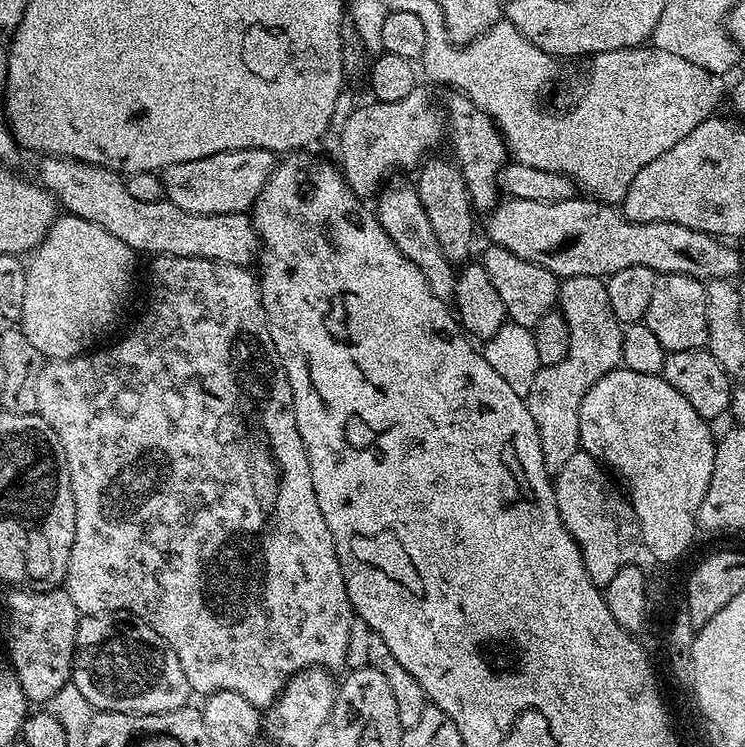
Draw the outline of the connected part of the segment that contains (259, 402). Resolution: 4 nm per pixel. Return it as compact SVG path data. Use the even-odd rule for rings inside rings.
M157 256L151 263L152 284L156 289L149 294L148 305L145 306L140 321L129 330L128 336L122 337L117 344L112 344L109 348L97 347L95 350L85 351L79 356L71 356L69 360L48 360L38 374L36 412L48 423L50 430L54 430L54 434L58 434L58 442L62 442L62 450L66 454L66 466L70 470L70 486L76 507L76 533L74 534L74 546L70 550L66 590L76 609L84 616L96 616L100 612L122 612L136 617L137 620L143 620L158 634L162 634L162 638L166 638L166 642L172 647L174 654L178 654L178 662L182 662L182 670L188 679L188 687L193 693L211 694L230 690L234 694L242 694L242 698L246 698L246 702L250 702L255 708L267 710L276 700L280 699L281 692L288 687L289 680L296 672L300 672L304 668L335 670L334 668L343 669L345 667L344 659L346 658L354 613L346 590L344 571L336 556L336 547L334 546L334 538L330 534L330 526L326 526L326 518L322 518L322 510L318 510L318 498L314 494L314 482L312 481L312 462L306 454L302 434L298 434L298 426L294 418L294 398L290 394L290 382L280 364L272 335L268 329L268 319L262 302L259 279L253 273L251 276L247 267L238 264L223 264L217 260L186 258L185 256Z

